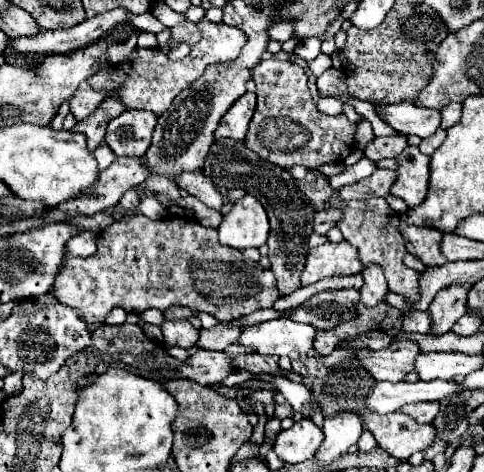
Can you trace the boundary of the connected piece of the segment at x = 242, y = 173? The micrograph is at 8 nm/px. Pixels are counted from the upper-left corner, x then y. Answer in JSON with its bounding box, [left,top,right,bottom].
[204,141,314,297]

